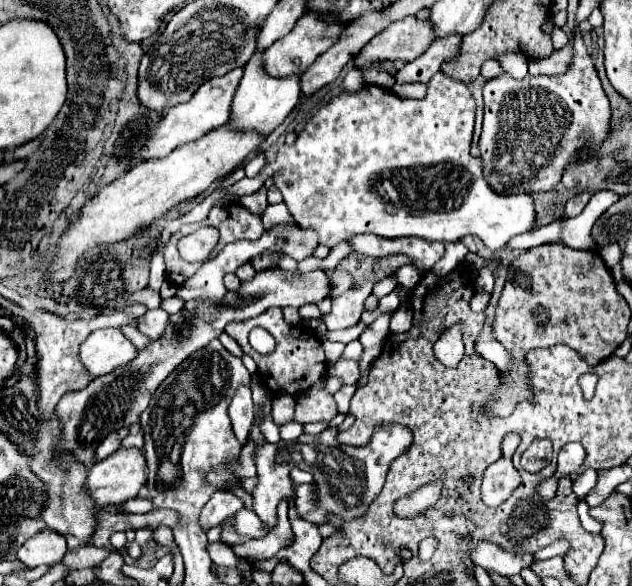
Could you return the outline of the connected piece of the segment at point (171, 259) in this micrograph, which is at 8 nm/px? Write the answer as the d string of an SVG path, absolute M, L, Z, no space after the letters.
M194 224L184 226L184 228L180 230L180 234L174 234L174 236L170 238L170 242L166 244L166 248L164 248L164 260L166 260L166 272L168 272L166 276L168 276L168 280L170 280L172 284L176 284L176 286L180 286L186 278L194 276L194 272L196 272L196 268L198 268L198 264L190 264L190 262L182 260L180 254L178 254L178 250L176 250L176 242L178 242L182 236L190 234L190 232L194 232Z

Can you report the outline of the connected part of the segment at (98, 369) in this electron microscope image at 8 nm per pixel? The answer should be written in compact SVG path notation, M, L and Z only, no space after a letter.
M118 328L94 330L86 342L80 344L80 362L98 378L102 374L112 372L116 366L128 364L136 356L136 348L128 338L122 336Z

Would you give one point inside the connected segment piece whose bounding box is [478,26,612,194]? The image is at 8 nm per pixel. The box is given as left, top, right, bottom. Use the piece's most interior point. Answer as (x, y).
(533, 127)

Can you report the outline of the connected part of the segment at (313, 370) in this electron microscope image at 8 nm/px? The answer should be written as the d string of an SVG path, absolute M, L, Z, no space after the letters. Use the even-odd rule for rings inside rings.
M270 308L270 310L266 310L264 314L260 314L258 318L252 318L252 320L230 322L224 332L240 344L244 354L252 356L252 360L256 362L261 380L270 391L278 392L280 390L282 394L288 394L288 396L294 398L294 402L296 402L294 422L300 422L300 424L320 422L320 420L330 422L338 414L334 398L326 392L326 358L324 358L322 342L314 332L304 330L304 328L296 328L296 326L288 326L282 318L280 308ZM254 326L262 326L274 336L274 340L276 340L274 352L258 354L248 344L248 334Z

